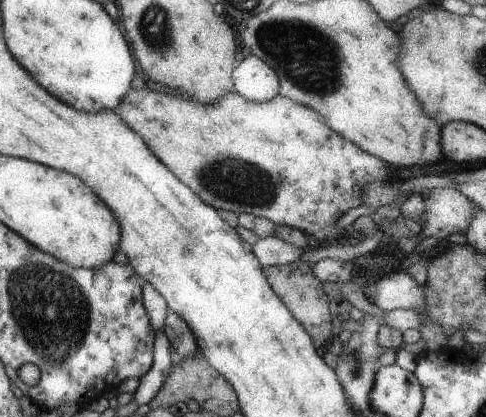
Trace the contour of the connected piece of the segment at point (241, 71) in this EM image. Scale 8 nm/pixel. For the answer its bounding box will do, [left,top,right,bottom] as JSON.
[234,56,281,102]

